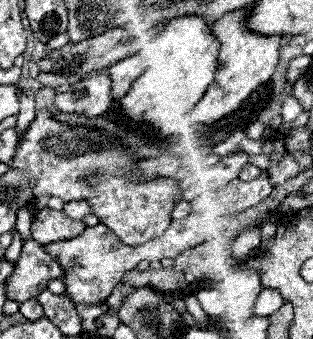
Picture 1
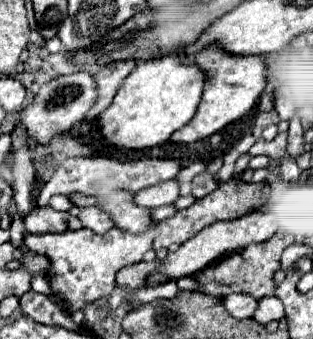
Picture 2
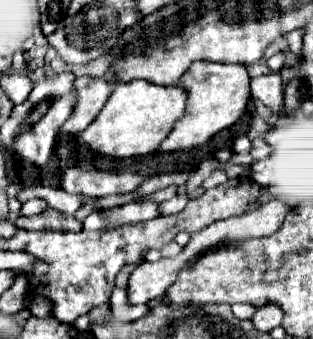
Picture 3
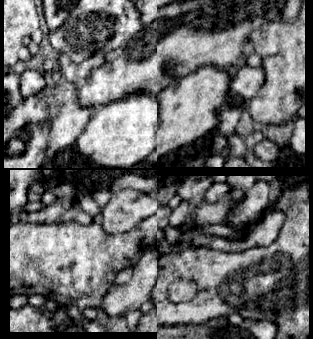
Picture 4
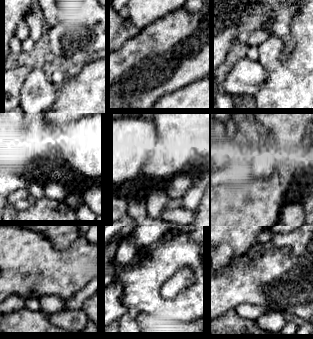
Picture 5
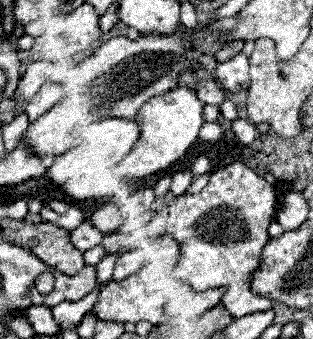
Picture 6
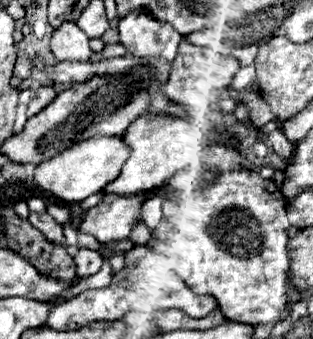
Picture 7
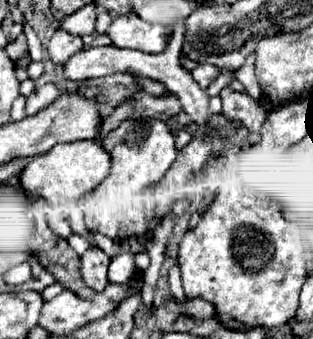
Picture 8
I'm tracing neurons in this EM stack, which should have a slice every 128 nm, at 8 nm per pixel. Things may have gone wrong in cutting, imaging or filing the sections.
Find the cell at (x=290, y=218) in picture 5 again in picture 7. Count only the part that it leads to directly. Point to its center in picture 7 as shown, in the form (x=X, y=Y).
(x=307, y=208)

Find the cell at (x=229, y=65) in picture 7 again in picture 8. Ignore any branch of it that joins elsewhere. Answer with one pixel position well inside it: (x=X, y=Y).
(x=206, y=74)

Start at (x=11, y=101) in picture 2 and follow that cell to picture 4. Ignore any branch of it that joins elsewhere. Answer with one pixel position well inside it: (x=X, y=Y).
(x=32, y=82)

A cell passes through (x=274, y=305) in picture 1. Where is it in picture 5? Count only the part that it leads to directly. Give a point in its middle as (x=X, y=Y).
(x=273, y=321)

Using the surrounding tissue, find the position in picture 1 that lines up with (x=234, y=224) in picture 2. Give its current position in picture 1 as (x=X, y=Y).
(x=231, y=220)

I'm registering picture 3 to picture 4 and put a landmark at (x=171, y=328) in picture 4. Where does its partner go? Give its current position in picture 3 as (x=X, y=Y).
(x=175, y=322)

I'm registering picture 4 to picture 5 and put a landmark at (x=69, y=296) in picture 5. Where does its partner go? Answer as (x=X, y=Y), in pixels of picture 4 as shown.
(x=81, y=295)

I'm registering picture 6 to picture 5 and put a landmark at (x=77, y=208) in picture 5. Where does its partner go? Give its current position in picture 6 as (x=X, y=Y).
(x=79, y=222)

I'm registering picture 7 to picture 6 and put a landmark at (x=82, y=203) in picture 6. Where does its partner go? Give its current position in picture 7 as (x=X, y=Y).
(x=77, y=202)

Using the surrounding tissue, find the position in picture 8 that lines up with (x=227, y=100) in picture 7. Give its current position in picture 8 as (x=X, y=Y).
(x=219, y=107)

